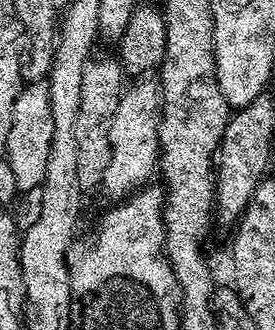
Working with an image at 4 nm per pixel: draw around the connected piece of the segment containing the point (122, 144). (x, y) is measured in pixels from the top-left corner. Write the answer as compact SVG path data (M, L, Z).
M153 77L138 78L121 93L111 126L111 161L100 184L116 197L134 194L142 185L148 184L152 180L149 178L158 170L161 142L157 131L161 128L161 96L161 84Z

